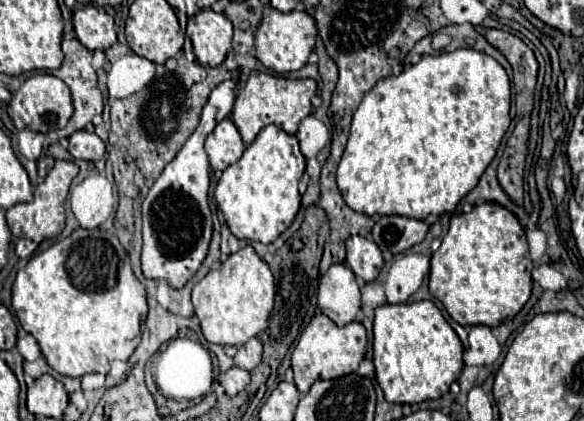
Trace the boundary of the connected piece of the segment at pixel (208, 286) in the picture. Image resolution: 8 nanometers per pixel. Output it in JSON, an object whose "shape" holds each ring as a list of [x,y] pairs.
{"shape":[[[252,246],[230,254],[220,268],[210,270],[192,290],[192,304],[200,320],[202,334],[208,342],[224,346],[242,346],[268,328],[268,318],[274,308],[276,284],[268,264],[254,252]]]}

